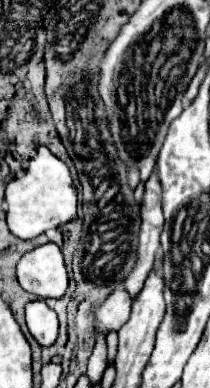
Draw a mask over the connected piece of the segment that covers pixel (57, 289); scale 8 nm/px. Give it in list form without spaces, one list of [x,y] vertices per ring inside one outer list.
[[[48,242],[26,252],[16,266],[18,284],[38,298],[62,298],[68,288],[68,276],[62,252]]]

